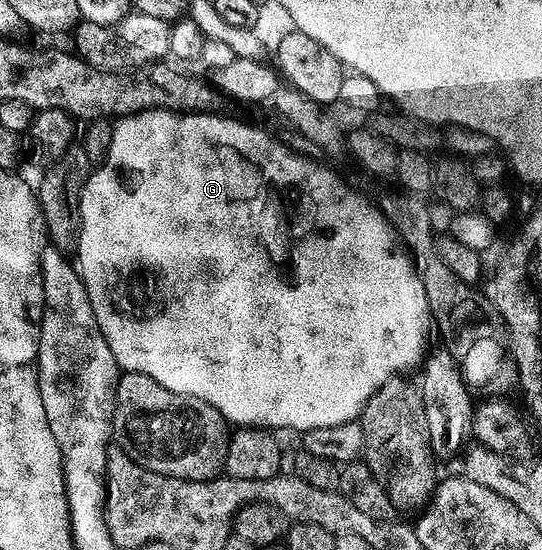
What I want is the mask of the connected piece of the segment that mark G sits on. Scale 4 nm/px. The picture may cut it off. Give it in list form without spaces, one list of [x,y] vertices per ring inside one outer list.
[[[144,109],[130,117],[122,117],[113,126],[111,135],[111,147],[107,151],[105,160],[100,162],[90,172],[87,183],[83,187],[81,196],[81,233],[77,237],[75,250],[75,264],[81,274],[83,283],[87,287],[87,299],[91,299],[91,307],[95,311],[95,319],[103,331],[111,347],[118,365],[126,373],[138,373],[139,375],[151,375],[155,383],[163,383],[167,391],[175,391],[179,395],[198,397],[211,407],[215,407],[225,420],[237,427],[268,427],[272,430],[281,427],[297,428],[300,431],[314,429],[315,427],[335,427],[339,423],[347,423],[360,418],[365,405],[387,383],[387,379],[404,374],[413,364],[426,356],[425,336],[431,333],[431,318],[429,315],[429,304],[427,303],[427,291],[423,291],[423,279],[419,279],[417,268],[413,265],[413,258],[399,244],[399,238],[393,232],[392,225],[386,221],[378,208],[363,197],[360,197],[347,182],[336,177],[329,170],[324,169],[323,164],[308,157],[300,156],[283,144],[280,140],[275,141],[269,134],[245,121],[236,121],[233,117],[220,117],[220,112],[212,113],[179,113],[172,109]]]

